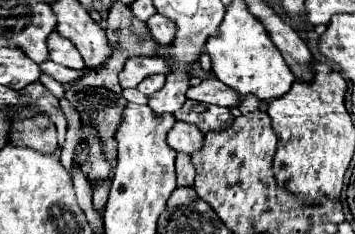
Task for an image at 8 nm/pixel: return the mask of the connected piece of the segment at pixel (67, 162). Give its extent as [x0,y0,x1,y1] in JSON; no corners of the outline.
[59,98,82,172]

